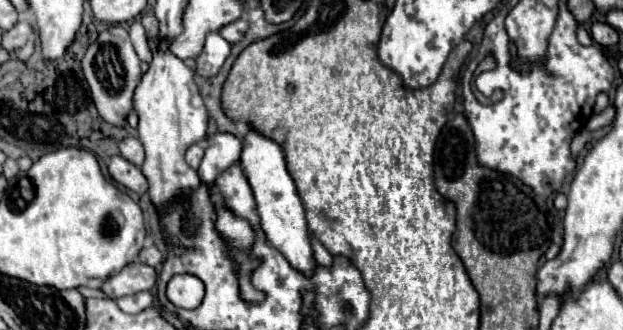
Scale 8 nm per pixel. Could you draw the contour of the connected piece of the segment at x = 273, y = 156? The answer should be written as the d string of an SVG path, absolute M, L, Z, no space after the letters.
M248 130L244 138L244 150L240 156L240 164L246 172L246 178L252 186L256 204L258 204L258 216L260 216L260 228L264 230L268 242L282 252L282 256L290 262L292 268L300 270L304 276L312 276L316 272L316 258L310 244L310 230L304 214L304 206L300 202L300 196L296 192L294 180L290 178L286 170L286 160L282 148L272 142L270 138L264 138L256 130Z

